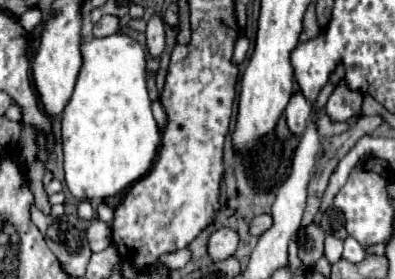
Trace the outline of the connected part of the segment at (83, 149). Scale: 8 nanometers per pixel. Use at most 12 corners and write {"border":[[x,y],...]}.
{"border":[[82,43],[62,115],[66,185],[100,201],[152,167],[146,52]]}

